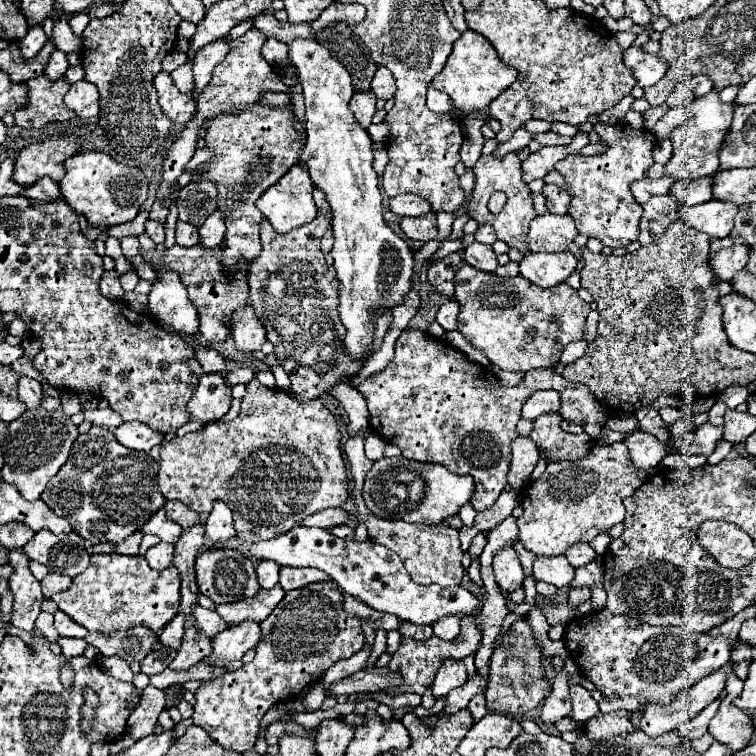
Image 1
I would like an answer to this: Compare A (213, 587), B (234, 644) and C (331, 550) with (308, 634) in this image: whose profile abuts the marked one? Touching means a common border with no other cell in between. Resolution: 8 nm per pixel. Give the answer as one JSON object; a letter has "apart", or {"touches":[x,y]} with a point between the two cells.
{"A":"apart","B":{"touches":[259,636]},"C":{"touches":[336,585]}}

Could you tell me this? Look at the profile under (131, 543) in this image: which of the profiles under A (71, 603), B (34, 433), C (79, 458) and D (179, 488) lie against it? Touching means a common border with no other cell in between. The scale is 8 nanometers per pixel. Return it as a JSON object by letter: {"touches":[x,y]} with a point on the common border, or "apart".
{"A":{"touches":[114,551]},"B":"apart","C":{"touches":[116,541]},"D":"apart"}

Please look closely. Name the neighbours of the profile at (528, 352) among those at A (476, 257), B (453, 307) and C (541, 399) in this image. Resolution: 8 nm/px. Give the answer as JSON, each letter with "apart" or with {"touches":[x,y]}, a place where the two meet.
{"A":{"touches":[477,269]},"B":{"touches":[459,312]},"C":"apart"}

